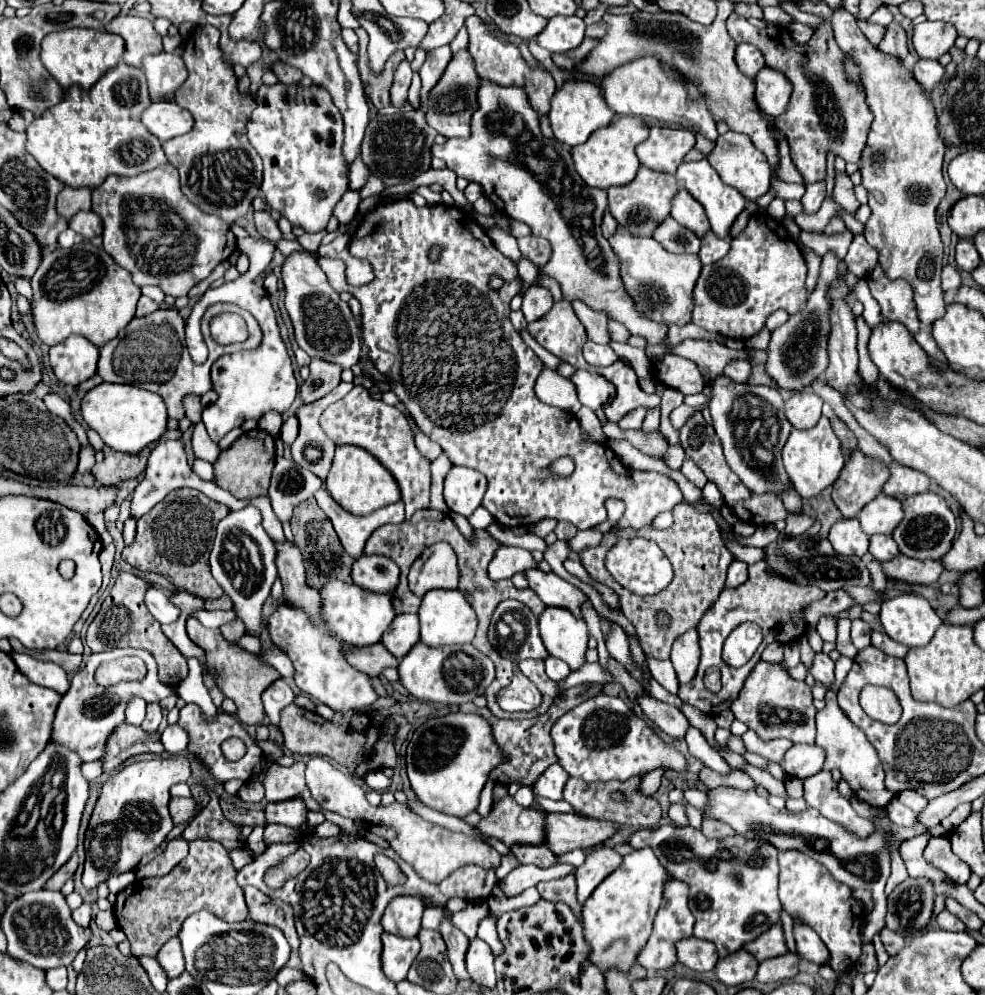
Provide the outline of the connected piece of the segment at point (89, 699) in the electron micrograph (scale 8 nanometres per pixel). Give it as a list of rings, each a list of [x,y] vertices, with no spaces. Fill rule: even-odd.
[[[114,649],[114,651],[108,651],[108,653],[92,653],[88,663],[84,665],[84,669],[74,673],[74,677],[70,681],[70,689],[58,705],[56,719],[54,719],[54,731],[52,731],[52,741],[64,743],[72,751],[76,751],[84,761],[98,761],[98,759],[104,757],[108,735],[112,735],[112,731],[120,723],[126,721],[124,711],[126,711],[126,705],[132,697],[142,697],[148,703],[160,703],[168,695],[172,695],[172,689],[168,689],[168,685],[160,683],[156,661],[148,651],[144,651],[144,649]],[[124,655],[136,655],[146,663],[146,667],[148,667],[146,679],[140,681],[140,683],[138,681],[118,683],[118,685],[112,685],[112,687],[98,685],[94,681],[94,671],[98,669],[98,665],[106,659],[118,659],[118,657],[124,657]]]

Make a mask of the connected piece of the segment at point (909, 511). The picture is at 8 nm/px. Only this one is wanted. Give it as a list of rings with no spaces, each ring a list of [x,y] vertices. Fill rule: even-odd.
[[[936,493],[912,495],[906,501],[902,501],[902,509],[904,519],[892,533],[900,553],[914,559],[940,559],[942,555],[946,555],[946,551],[952,547],[952,539],[956,533],[956,517],[944,503],[944,497]]]

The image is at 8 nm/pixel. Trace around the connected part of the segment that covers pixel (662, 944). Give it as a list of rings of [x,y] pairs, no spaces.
[[[672,879],[666,883],[664,903],[660,905],[660,911],[656,913],[652,935],[650,935],[648,943],[644,945],[644,951],[640,951],[640,955],[636,955],[636,963],[648,971],[672,967],[676,963],[676,941],[684,939],[684,937],[692,937],[692,927],[694,927],[694,915],[688,909],[688,885],[678,879]]]

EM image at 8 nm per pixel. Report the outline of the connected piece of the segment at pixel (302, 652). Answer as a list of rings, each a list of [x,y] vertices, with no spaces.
[[[334,579],[332,583],[324,583],[320,587],[322,599],[322,625],[312,625],[304,621],[304,611],[300,607],[292,607],[288,603],[280,603],[276,611],[268,617],[266,627],[270,633],[270,641],[280,647],[294,665],[294,683],[302,693],[312,695],[316,701],[328,705],[332,711],[346,713],[350,709],[358,711],[352,715],[352,727],[362,729],[368,725],[364,717],[364,709],[368,709],[376,699],[376,691],[366,673],[354,669],[344,657],[344,645],[350,647],[366,647],[380,643],[382,633],[390,627],[396,613],[392,607],[390,595],[376,595],[364,591],[354,583],[344,583]]]

